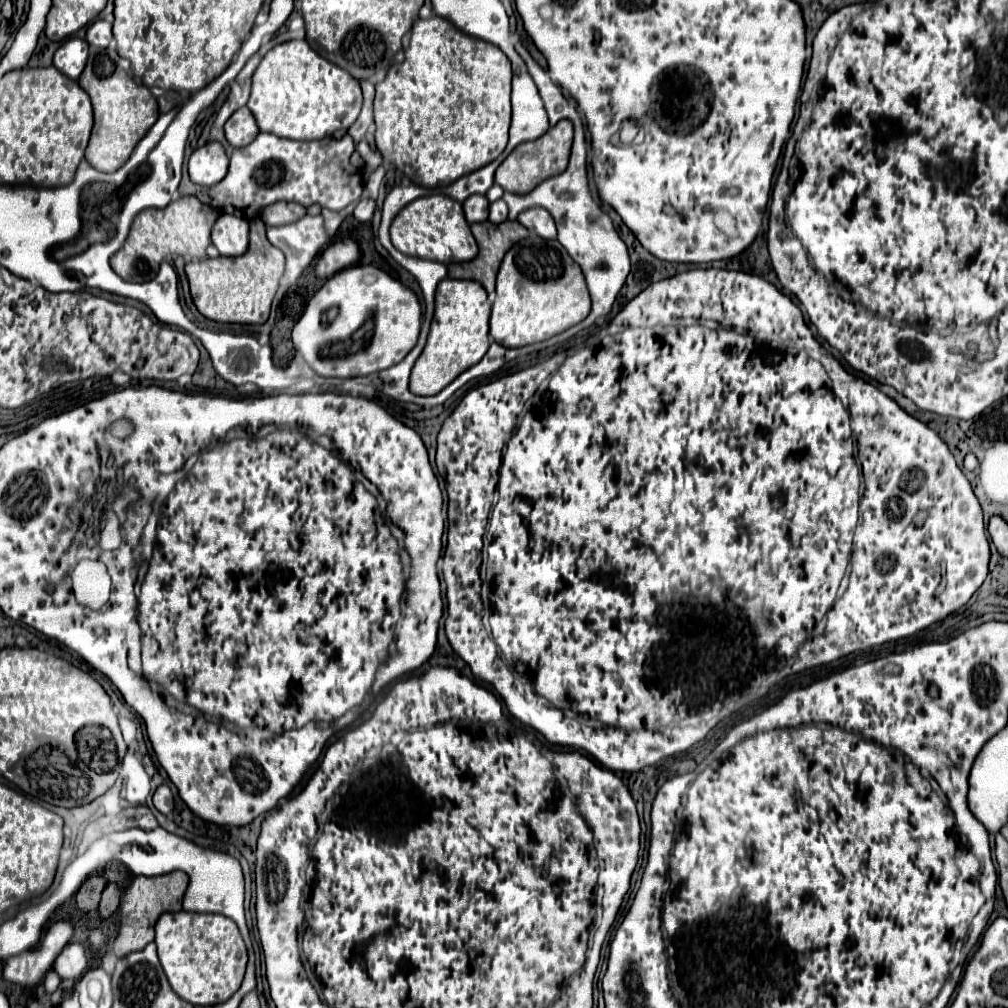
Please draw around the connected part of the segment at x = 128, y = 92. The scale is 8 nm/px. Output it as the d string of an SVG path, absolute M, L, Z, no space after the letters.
M91 47L87 65L77 81L91 97L95 115L95 125L91 131L89 145L85 149L85 159L89 161L91 167L99 171L117 171L129 159L133 147L157 121L159 117L157 101L145 85L135 83L135 79L127 73L121 61L113 59L107 49Z

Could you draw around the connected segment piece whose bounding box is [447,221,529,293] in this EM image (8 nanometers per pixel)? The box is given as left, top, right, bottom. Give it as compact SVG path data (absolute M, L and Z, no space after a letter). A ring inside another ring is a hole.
M489 221L473 223L471 233L477 239L479 253L469 263L451 263L447 265L449 277L455 279L473 279L479 281L487 293L495 291L495 275L503 255L513 243L525 239L529 231L517 221L503 221L493 225Z

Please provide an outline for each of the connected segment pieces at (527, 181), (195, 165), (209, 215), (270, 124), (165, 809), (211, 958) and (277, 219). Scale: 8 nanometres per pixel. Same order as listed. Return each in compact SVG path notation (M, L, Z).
M561 119L543 137L539 137L539 141L527 141L523 145L517 145L507 155L507 159L499 165L499 169L495 171L495 183L511 193L521 193L521 195L529 193L543 179L547 179L551 175L559 175L561 171L565 171L567 161L569 161L571 141L573 141L573 123L569 119Z
M209 141L203 147L197 147L187 163L189 179L201 187L213 187L219 183L227 173L229 159L225 149L217 141Z
M179 197L163 209L143 209L127 235L125 245L111 257L111 267L119 277L133 283L151 281L167 255L189 255L203 259L205 249L211 243L211 227L217 219L217 211L203 205L197 197Z
M293 39L275 45L259 63L259 67L253 73L253 85L251 85L251 97L247 101L249 111L253 113L257 125L261 131L273 133L277 137L285 139L297 139L297 141L313 141L321 139L325 135L335 133L337 129L349 129L359 111L361 111L361 87L359 81L353 79L349 73L339 69L337 65L329 63L321 55L317 55L305 39Z
M167 785L157 787L157 791L153 795L153 805L163 815L169 815L173 811L173 795L171 795L171 789Z
M189 911L163 913L155 925L155 945L173 991L193 1005L223 1003L241 987L247 947L229 917Z
M273 203L271 207L267 207L261 213L261 219L265 221L265 225L289 225L295 223L297 219L301 219L307 213L307 209L299 203Z

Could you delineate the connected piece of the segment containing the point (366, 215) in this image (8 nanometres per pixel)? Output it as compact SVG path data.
M359 199L353 215L355 215L357 221L371 221L373 211L375 211L375 201L373 199Z

